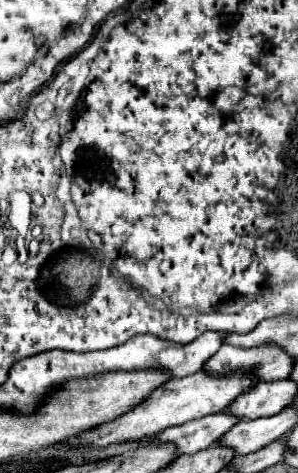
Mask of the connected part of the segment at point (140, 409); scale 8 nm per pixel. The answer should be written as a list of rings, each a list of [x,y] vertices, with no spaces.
[[[198,371],[198,373],[186,375],[178,381],[170,379],[168,383],[158,387],[136,409],[132,409],[132,411],[120,415],[118,419],[104,423],[92,431],[86,431],[86,433],[80,433],[78,437],[72,437],[70,443],[92,443],[94,447],[106,447],[108,443],[134,441],[134,439],[150,437],[150,435],[160,433],[166,427],[182,425],[182,423],[192,421],[192,419],[200,419],[200,417],[206,417],[212,413],[226,411],[234,403],[234,399],[238,399],[246,389],[252,389],[254,385],[258,385],[258,381],[250,381],[250,373],[246,373],[246,377],[238,377],[238,373],[234,373],[234,377],[210,377],[210,373]]]

